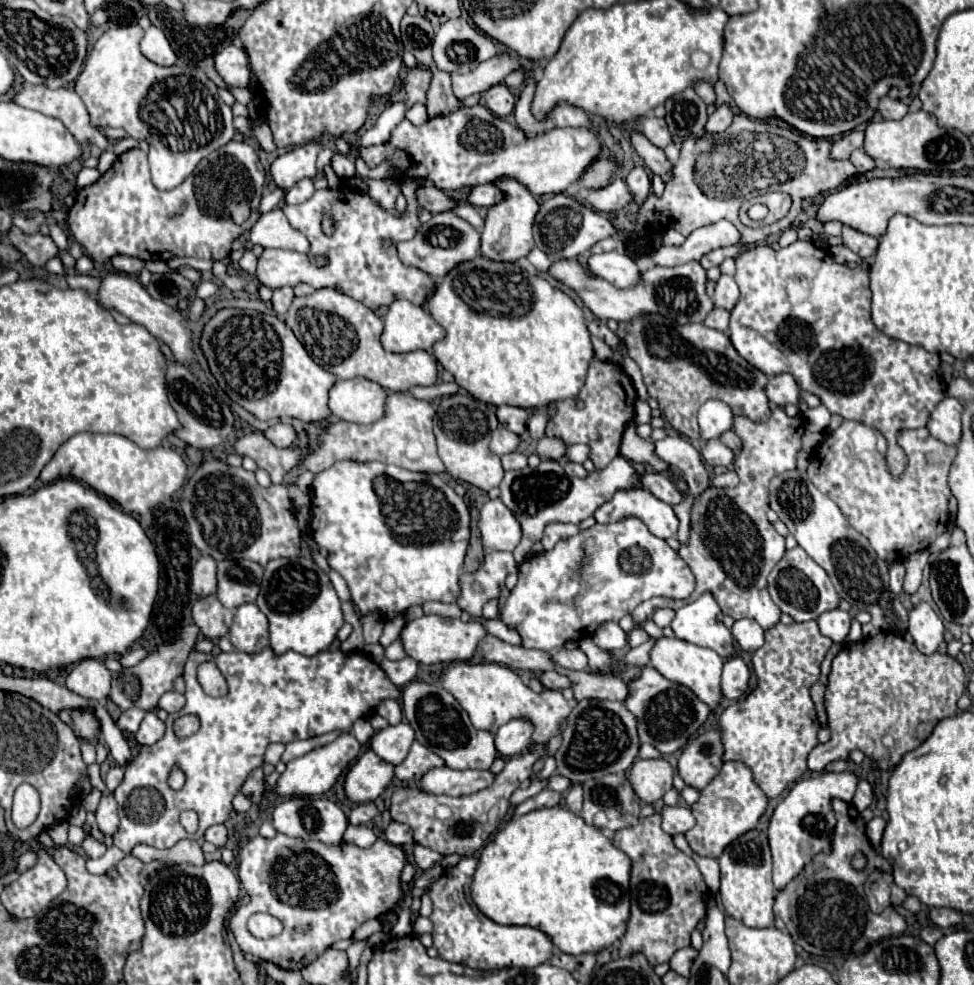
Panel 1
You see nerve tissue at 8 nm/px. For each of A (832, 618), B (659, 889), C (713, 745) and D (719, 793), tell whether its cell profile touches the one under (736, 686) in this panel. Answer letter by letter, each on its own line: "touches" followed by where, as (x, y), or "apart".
A: apart
B: apart
C: apart
D: apart

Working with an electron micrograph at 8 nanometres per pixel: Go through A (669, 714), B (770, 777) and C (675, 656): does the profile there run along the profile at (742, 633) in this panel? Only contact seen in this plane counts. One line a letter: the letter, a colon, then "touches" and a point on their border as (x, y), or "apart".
A: apart
B: touches (762, 643)
C: apart

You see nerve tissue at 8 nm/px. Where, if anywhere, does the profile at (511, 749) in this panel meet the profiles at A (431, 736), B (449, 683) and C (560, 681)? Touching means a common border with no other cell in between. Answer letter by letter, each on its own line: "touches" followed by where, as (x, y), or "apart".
A: touches (495, 745)
B: touches (523, 719)
C: apart

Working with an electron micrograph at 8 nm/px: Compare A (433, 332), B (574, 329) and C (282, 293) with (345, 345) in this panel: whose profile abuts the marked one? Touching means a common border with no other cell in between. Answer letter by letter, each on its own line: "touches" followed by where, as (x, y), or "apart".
A: touches (396, 352)
B: touches (435, 359)
C: touches (289, 306)

